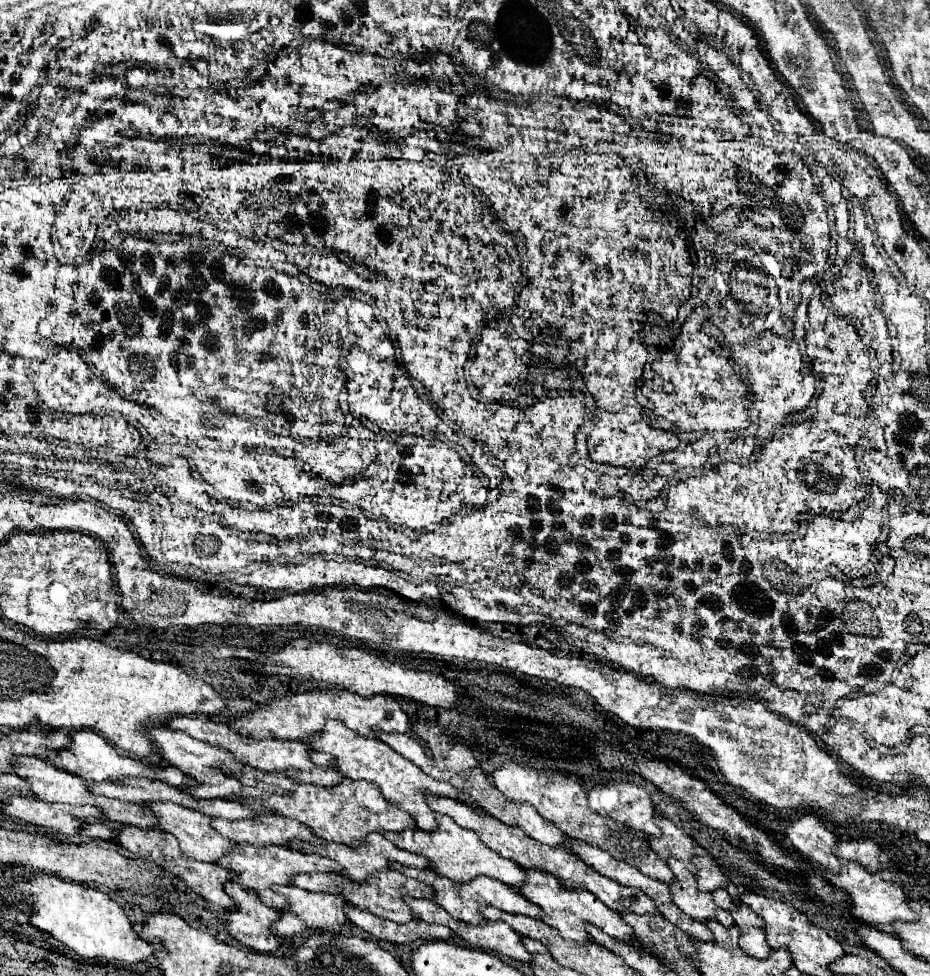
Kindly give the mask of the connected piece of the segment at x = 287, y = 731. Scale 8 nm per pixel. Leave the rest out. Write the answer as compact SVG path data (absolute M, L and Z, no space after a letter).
M328 689L328 691L308 691L292 695L290 699L278 699L268 705L262 705L254 713L246 717L238 717L230 721L230 727L242 735L254 739L280 739L280 741L304 741L324 731L326 719L334 717L342 721L346 727L356 731L362 737L378 737L378 731L384 733L406 733L412 735L412 725L408 715L400 707L382 707L382 695L360 697L356 693L348 693L344 689Z

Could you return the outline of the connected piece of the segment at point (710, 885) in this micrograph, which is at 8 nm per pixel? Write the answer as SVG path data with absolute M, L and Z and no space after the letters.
M700 855L700 857L696 857L694 861L692 861L696 867L698 867L698 875L696 875L696 879L698 879L698 887L702 889L702 891L716 891L716 889L720 889L720 887L724 887L728 893L730 893L730 897L734 899L734 903L742 903L740 901L740 891L738 891L738 887L730 881L730 877L720 869L720 865L716 863L716 859L712 859L710 855Z

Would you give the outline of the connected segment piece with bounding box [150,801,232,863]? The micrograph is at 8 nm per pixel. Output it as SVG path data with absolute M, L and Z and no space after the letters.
M156 801L150 805L150 809L160 819L158 827L162 831L176 835L180 841L182 853L196 859L196 861L218 863L220 857L224 857L224 853L228 853L228 849L232 849L232 841L228 841L226 837L220 837L220 833L216 833L216 829L212 829L212 817L210 815L204 815L200 811L194 811L194 809L188 809L188 807L182 807L178 803L170 803L170 801L164 801L164 803Z

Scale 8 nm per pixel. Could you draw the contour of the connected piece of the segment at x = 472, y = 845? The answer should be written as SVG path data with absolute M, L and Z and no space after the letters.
M438 813L436 819L438 819L438 829L434 833L424 833L420 829L416 829L416 831L406 829L402 833L382 833L382 835L388 841L392 841L394 845L398 845L400 849L424 855L432 863L432 871L436 871L442 877L452 877L456 881L472 881L472 877L486 875L486 877L498 879L498 881L510 885L510 887L516 887L516 889L522 889L522 885L526 885L526 869L522 869L518 863L492 853L476 837L476 833L462 829L450 817Z

